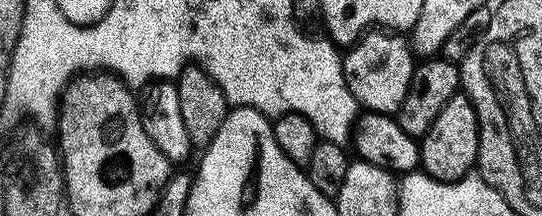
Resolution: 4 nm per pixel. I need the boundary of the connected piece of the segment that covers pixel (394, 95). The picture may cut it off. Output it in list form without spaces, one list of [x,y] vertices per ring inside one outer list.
[[[384,29],[370,30],[361,36],[358,43],[354,43],[352,47],[348,48],[343,62],[347,89],[351,89],[355,101],[366,112],[395,117],[403,109],[403,101],[407,101],[407,93],[411,90],[411,77],[415,77],[419,66],[410,40],[404,34],[390,33]]]

